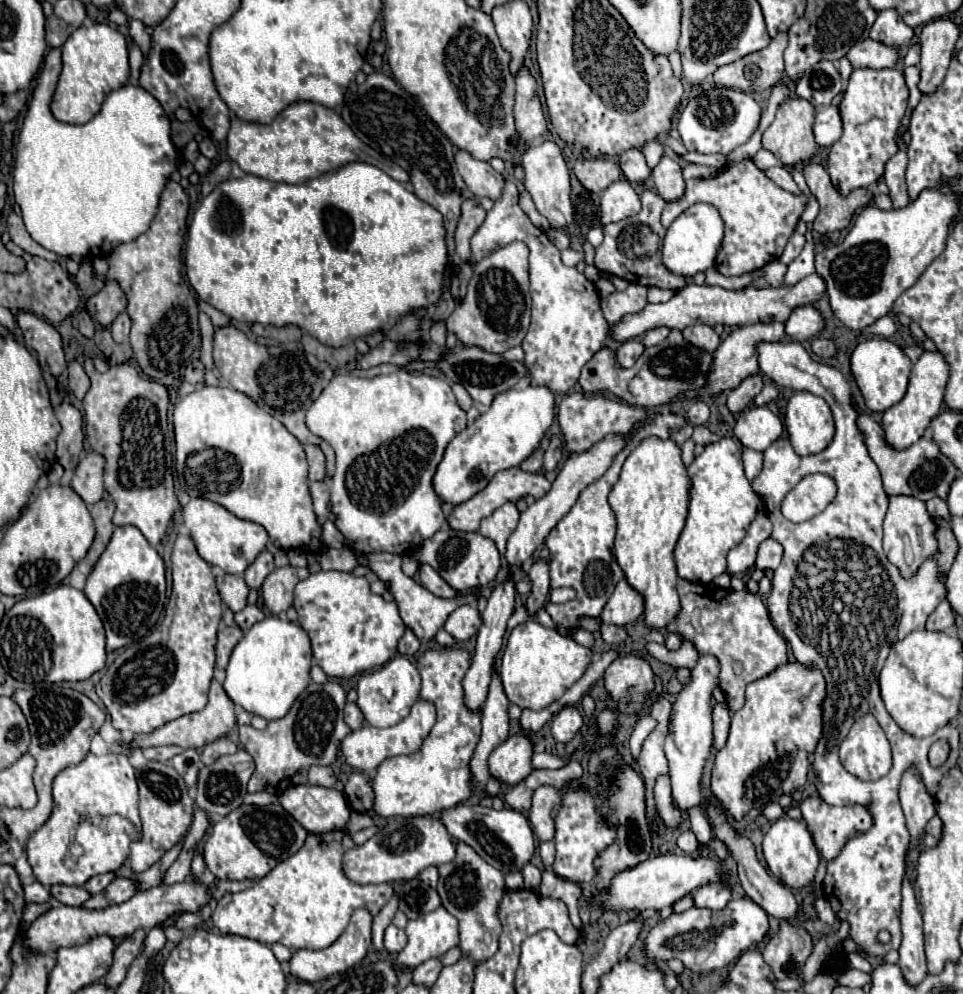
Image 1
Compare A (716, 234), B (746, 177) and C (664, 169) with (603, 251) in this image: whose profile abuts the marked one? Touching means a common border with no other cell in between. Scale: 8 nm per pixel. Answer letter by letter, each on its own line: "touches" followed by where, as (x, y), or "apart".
A: touches (664, 264)
B: touches (660, 217)
C: touches (659, 195)

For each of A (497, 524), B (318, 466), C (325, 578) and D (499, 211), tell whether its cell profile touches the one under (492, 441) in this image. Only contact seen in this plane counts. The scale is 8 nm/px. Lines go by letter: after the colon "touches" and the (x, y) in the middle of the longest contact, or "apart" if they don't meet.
A: apart
B: apart
C: apart
D: touches (545, 386)

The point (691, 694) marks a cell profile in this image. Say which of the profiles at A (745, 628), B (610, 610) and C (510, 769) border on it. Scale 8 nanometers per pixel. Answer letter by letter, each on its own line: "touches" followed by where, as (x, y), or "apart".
A: touches (717, 664)
B: apart
C: apart

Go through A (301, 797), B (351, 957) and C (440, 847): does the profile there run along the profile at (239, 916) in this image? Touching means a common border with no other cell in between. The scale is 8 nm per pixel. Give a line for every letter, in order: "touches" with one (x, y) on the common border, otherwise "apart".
A: touches (326, 832)
B: touches (340, 934)
C: touches (354, 881)

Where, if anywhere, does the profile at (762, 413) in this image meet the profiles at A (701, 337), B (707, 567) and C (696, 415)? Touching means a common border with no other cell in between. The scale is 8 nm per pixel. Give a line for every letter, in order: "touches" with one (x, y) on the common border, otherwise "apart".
A: apart
B: touches (738, 442)
C: apart

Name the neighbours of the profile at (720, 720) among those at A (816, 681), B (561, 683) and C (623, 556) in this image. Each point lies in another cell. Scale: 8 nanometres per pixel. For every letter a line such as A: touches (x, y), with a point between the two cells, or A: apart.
A: touches (728, 732)
B: apart
C: apart

